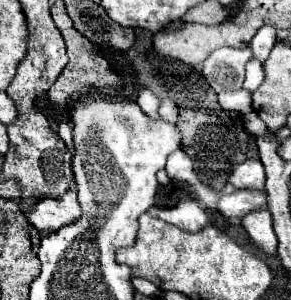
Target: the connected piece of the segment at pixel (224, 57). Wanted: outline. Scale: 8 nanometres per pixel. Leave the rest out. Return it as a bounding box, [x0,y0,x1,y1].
[201,47,251,93]

